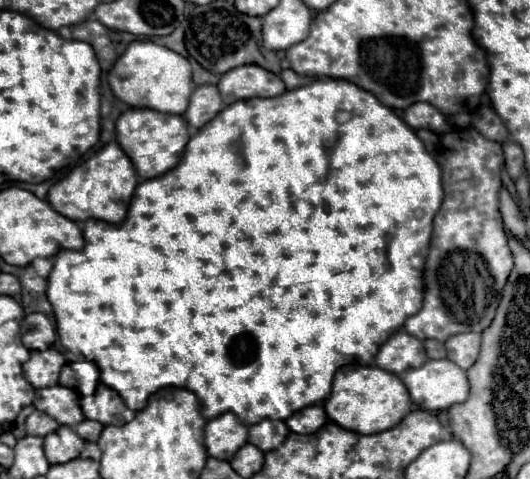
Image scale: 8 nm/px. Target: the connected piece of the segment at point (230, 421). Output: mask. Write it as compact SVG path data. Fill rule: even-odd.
M223 413L205 425L205 447L211 457L231 461L241 445L247 443L247 427L233 415Z

